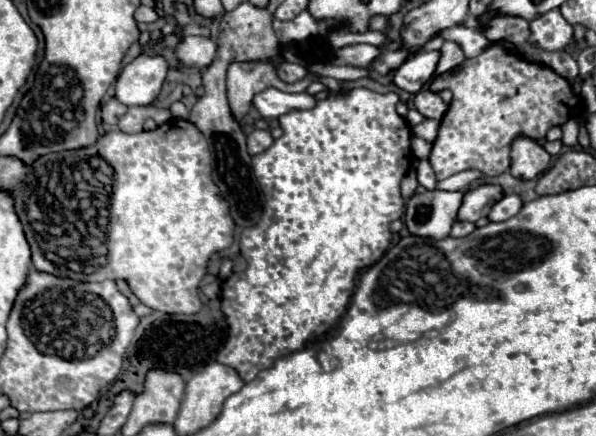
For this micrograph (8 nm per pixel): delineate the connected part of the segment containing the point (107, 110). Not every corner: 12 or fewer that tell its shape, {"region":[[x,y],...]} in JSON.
{"region":[[115,97],[103,105],[103,123],[115,125],[127,113],[127,105]]}

